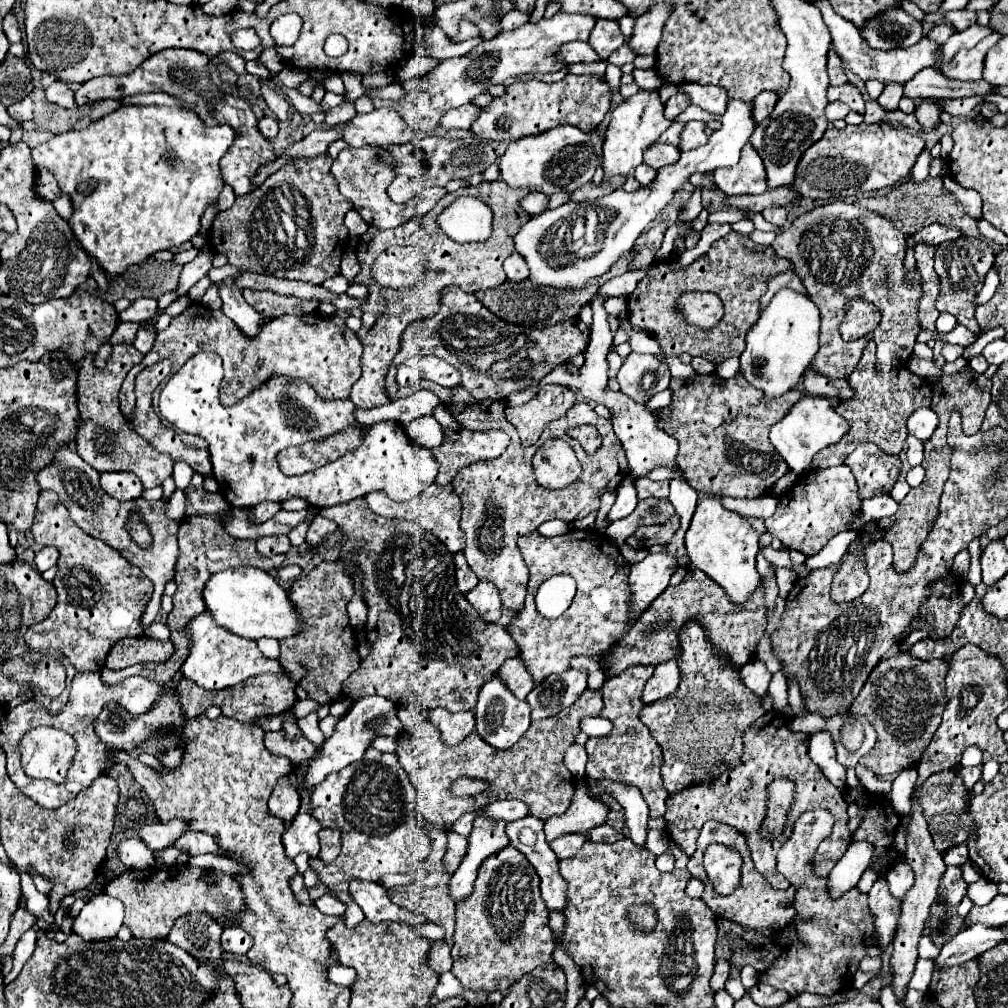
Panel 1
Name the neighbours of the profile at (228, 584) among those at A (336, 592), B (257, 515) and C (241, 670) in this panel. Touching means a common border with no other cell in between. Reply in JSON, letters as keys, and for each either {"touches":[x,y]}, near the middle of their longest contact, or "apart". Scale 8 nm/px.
{"A":{"touches":[299,617]},"B":"apart","C":{"touches":[228,629]}}

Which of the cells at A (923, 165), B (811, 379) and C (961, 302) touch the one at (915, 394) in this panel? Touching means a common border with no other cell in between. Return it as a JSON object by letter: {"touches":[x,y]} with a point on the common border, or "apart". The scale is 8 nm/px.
{"A":"apart","B":{"touches":[852,392]},"C":"apart"}

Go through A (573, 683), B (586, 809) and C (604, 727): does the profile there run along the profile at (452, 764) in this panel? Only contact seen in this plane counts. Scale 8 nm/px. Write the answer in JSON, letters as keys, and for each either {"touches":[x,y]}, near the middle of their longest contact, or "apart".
{"A":{"touches":[561,710]},"B":{"touches":[569,804]},"C":{"touches":[583,718]}}

